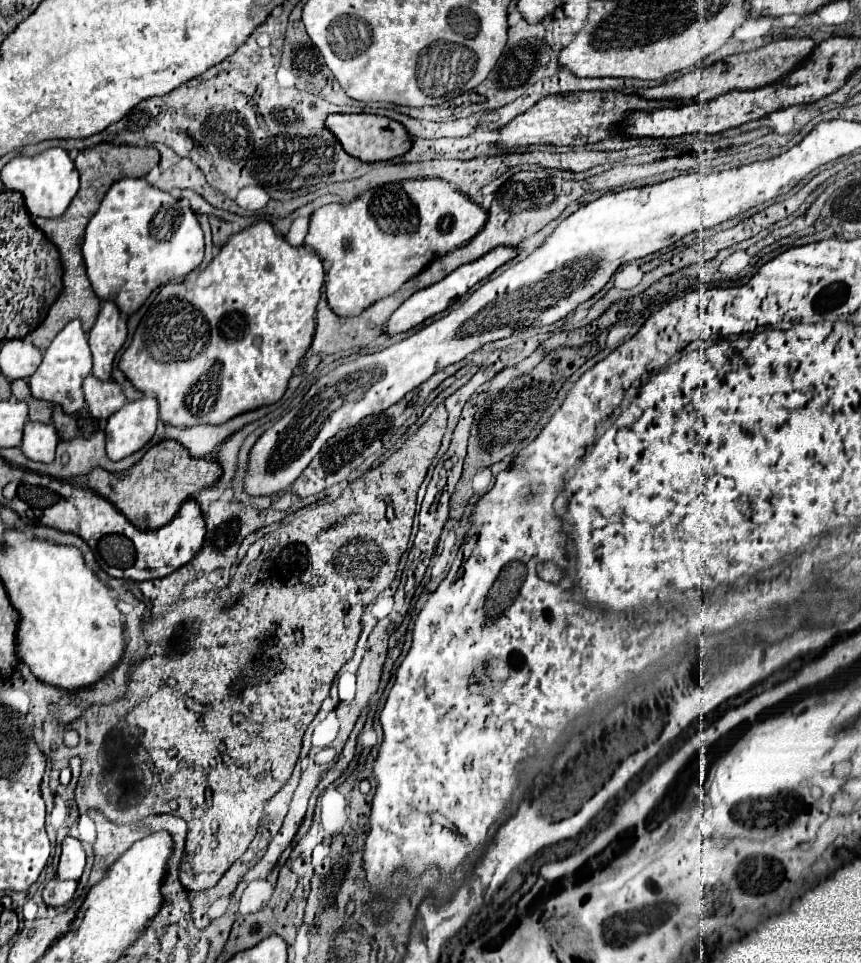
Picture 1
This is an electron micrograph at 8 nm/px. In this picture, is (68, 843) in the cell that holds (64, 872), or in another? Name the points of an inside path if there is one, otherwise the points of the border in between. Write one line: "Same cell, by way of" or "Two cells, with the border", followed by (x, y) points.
Same cell, by way of (74, 860)

